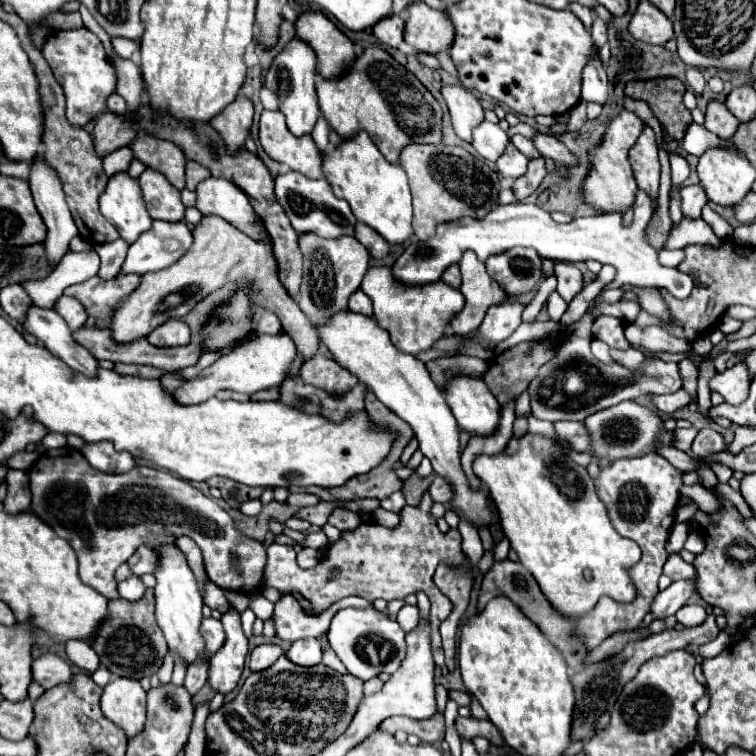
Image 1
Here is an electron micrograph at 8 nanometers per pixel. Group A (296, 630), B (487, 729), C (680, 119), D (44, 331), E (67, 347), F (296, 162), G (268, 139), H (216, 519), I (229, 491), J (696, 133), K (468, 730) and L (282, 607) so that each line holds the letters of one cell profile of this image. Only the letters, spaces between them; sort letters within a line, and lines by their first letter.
A L
B K
C
D E
F G
H
I
J

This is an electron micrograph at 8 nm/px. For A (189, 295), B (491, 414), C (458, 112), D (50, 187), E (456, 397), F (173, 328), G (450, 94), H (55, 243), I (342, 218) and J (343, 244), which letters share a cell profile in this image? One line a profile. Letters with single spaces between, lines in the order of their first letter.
A
B E
C G
D H
F
I
J

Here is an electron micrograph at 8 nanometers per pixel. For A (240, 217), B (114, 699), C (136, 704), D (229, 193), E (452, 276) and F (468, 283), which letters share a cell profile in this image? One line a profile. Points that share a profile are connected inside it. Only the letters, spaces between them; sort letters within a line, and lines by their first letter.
A D
B C
E
F

